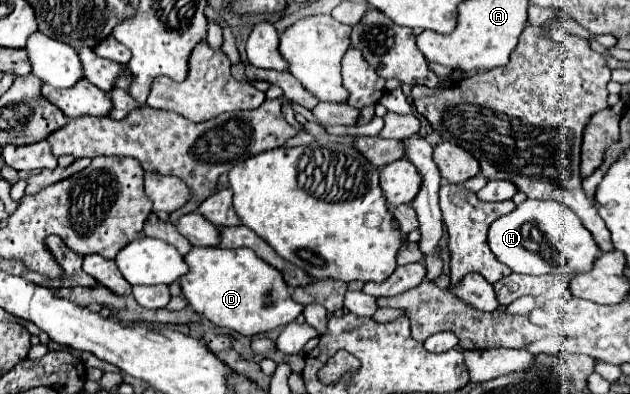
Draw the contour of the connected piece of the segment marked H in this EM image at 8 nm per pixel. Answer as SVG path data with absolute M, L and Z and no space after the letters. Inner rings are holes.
M524 201L512 213L496 219L488 233L488 243L498 261L516 273L526 275L568 275L586 273L592 269L600 249L592 233L580 219L556 201Z

